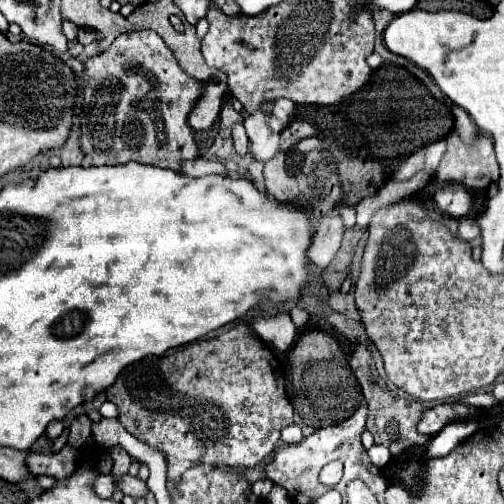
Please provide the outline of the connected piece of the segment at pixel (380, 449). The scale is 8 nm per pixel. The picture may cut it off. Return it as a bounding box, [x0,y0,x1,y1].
[368,446,390,468]

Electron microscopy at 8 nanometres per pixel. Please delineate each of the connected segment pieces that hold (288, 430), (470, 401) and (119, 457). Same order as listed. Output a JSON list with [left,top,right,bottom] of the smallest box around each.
[[282,424,304,444],[460,392,498,408],[108,446,132,474]]

